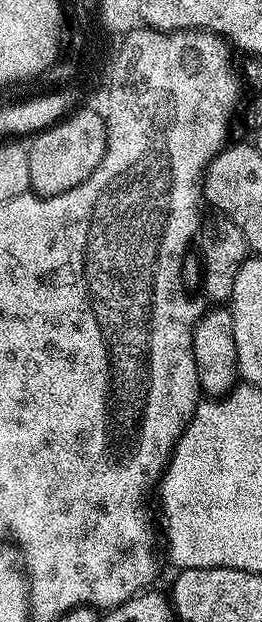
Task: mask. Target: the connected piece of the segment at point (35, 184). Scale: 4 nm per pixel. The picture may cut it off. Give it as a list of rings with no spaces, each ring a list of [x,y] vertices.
[[[80,107],[72,111],[62,122],[56,122],[43,129],[26,145],[29,162],[30,191],[34,195],[56,196],[81,186],[101,162],[107,145],[107,121],[102,111]]]

